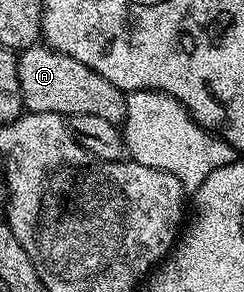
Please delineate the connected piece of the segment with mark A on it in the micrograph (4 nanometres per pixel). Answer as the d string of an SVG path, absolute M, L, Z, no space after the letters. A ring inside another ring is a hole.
M37 45L19 52L16 68L20 96L24 98L24 106L28 111L49 111L65 117L89 111L117 125L123 124L126 113L125 92L110 85L110 81L94 73L94 69L82 65L82 61L74 61L74 57L66 57L47 45Z

